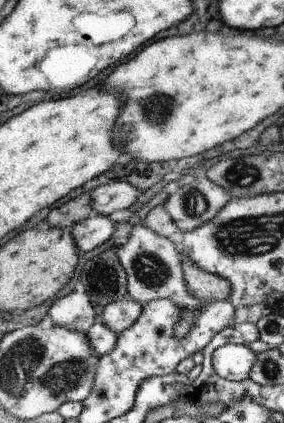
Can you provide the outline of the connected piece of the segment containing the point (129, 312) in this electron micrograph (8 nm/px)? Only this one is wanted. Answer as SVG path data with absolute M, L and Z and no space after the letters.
M131 298L110 302L101 313L102 323L116 335L127 330L140 318L143 306Z

